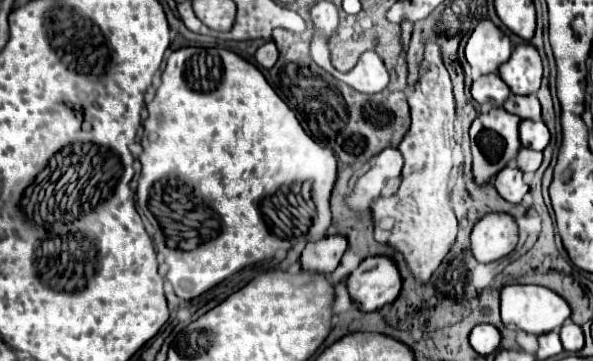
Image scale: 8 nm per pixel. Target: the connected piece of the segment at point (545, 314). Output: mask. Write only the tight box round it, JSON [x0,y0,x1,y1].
[500,285,570,335]

